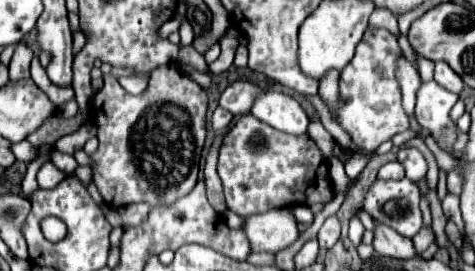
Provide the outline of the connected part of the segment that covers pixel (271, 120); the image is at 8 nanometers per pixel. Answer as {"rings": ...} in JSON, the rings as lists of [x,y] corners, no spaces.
{"rings":[[[273,90],[261,92],[253,102],[251,114],[279,132],[285,132],[291,136],[307,134],[309,118],[305,110],[299,106],[297,100],[281,92],[273,92]]]}

